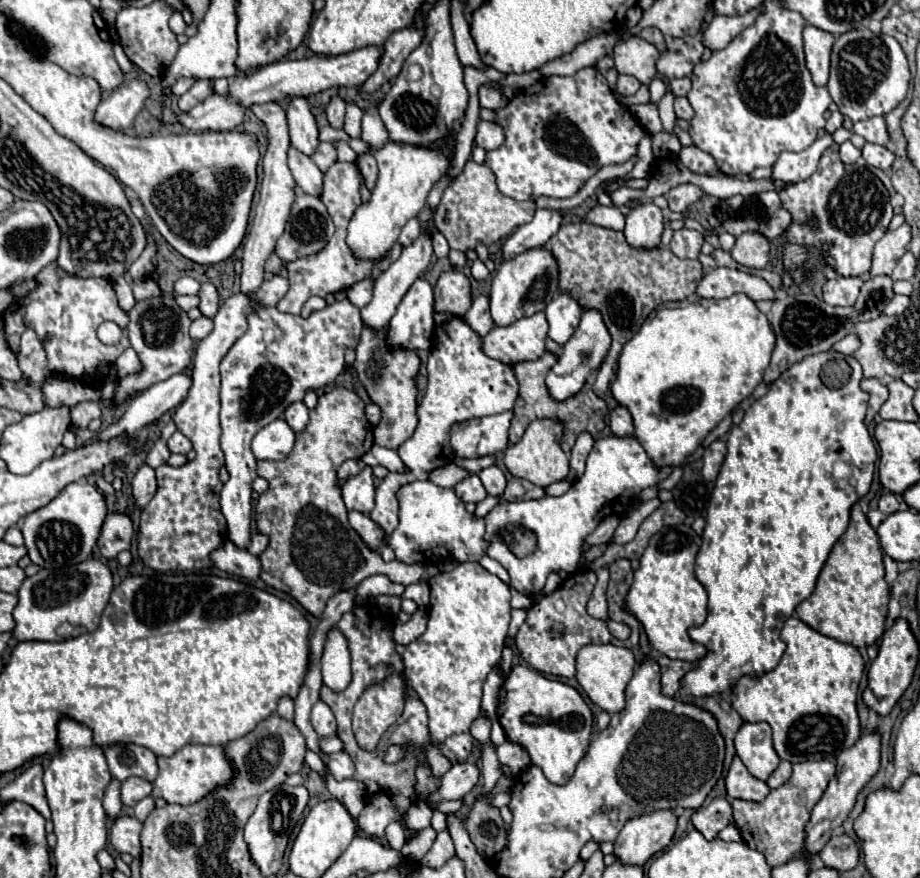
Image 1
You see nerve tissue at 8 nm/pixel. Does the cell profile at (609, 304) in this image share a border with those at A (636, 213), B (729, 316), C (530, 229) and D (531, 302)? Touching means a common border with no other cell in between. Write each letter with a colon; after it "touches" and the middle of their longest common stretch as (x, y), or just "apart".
A: touches (635, 246)
B: touches (637, 331)
C: touches (552, 235)
D: touches (557, 265)

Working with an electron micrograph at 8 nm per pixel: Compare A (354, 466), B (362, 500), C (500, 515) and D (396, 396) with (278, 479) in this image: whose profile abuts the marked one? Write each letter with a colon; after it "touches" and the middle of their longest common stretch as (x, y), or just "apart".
A: touches (341, 464)
B: touches (342, 498)
C: apart
D: touches (373, 435)

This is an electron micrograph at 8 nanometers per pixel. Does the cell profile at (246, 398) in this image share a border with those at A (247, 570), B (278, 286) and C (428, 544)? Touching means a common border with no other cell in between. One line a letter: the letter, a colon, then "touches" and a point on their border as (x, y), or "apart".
A: touches (235, 544)
B: touches (264, 304)
C: apart

